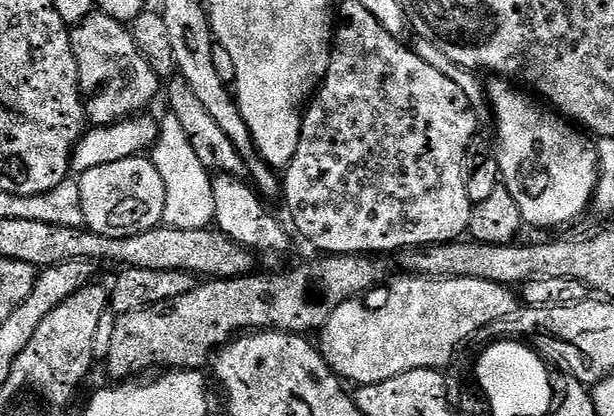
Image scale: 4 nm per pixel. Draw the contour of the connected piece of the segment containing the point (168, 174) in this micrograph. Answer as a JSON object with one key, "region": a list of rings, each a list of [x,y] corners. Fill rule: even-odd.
{"region":[[[167,113],[160,122],[158,141],[152,147],[152,161],[160,180],[164,180],[164,216],[162,222],[176,228],[207,229],[214,221],[213,184],[211,171],[200,164],[180,120],[175,114]]]}

